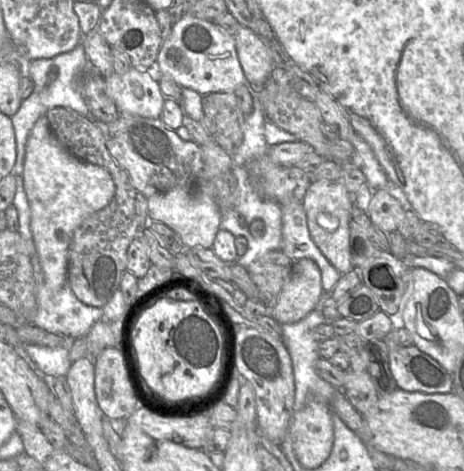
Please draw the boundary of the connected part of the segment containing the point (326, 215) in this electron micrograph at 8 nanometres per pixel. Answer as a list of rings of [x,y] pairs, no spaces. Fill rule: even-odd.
[[[317,180],[309,186],[303,205],[310,236],[329,262],[344,274],[353,268],[350,255],[349,221],[353,195],[338,181]]]

